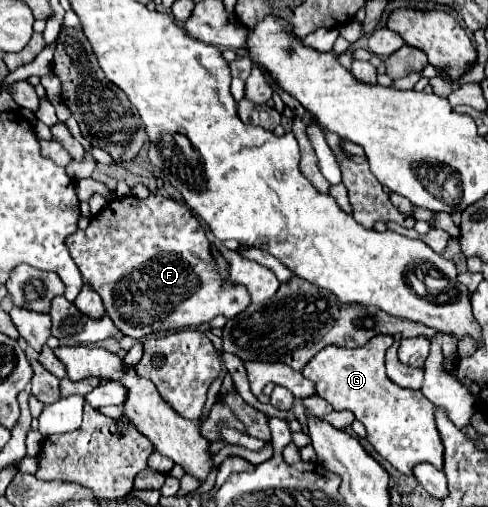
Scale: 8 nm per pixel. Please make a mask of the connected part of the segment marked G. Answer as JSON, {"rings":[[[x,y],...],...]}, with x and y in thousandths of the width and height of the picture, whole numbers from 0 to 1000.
{"rings":[[[773,659],[773,667],[760,667],[740,686],[699,686],[699,682],[666,682],[658,698],[645,698],[633,718],[621,730],[621,742],[641,750],[650,761],[650,777],[666,785],[686,809],[719,809],[732,828],[744,832],[752,848],[752,868],[760,880],[789,903],[805,923],[814,923],[822,935],[846,935],[846,919],[863,911],[887,915],[895,927],[908,927],[908,872],[891,836],[891,801],[855,769],[834,769],[801,753],[789,738],[789,694],[805,679],[805,663],[797,659]]]}

